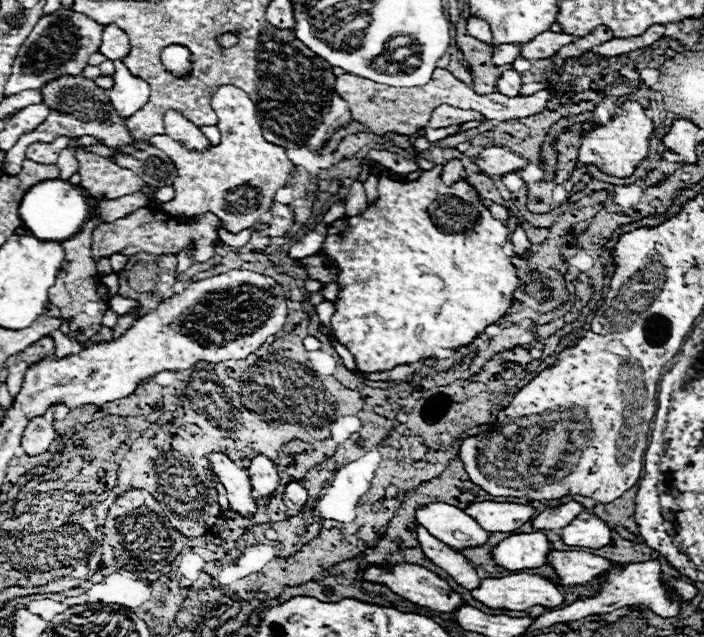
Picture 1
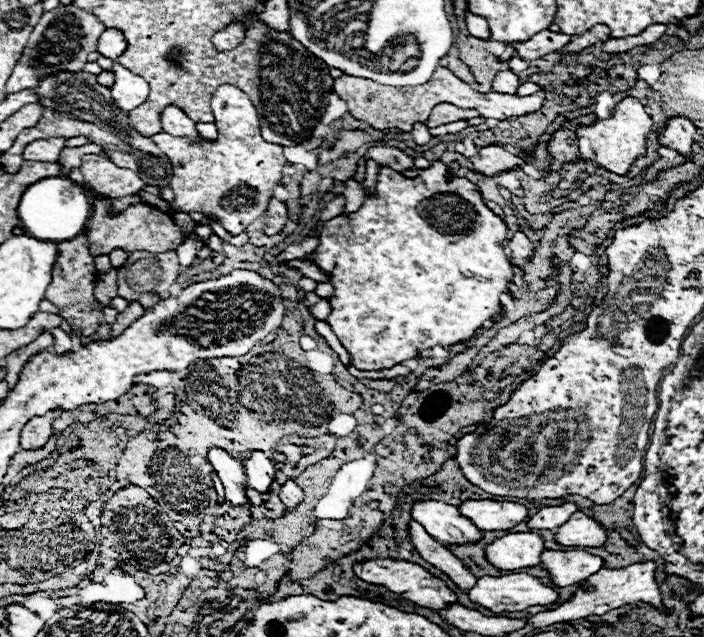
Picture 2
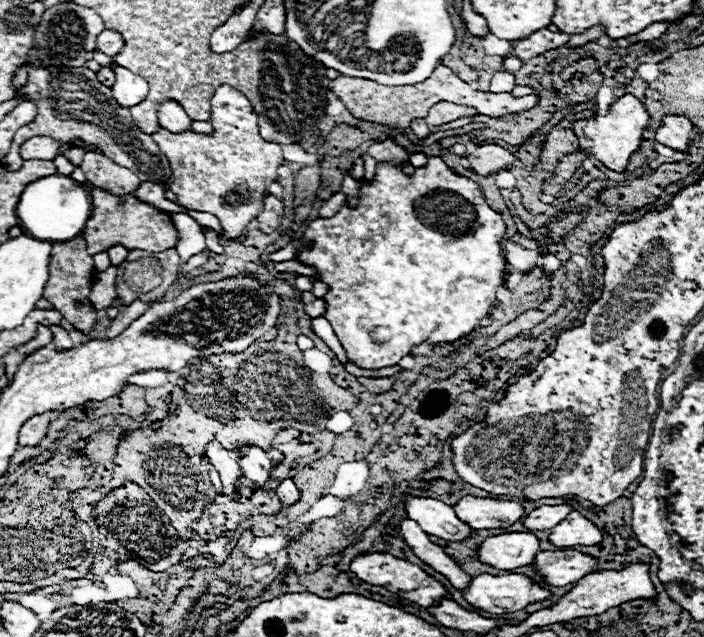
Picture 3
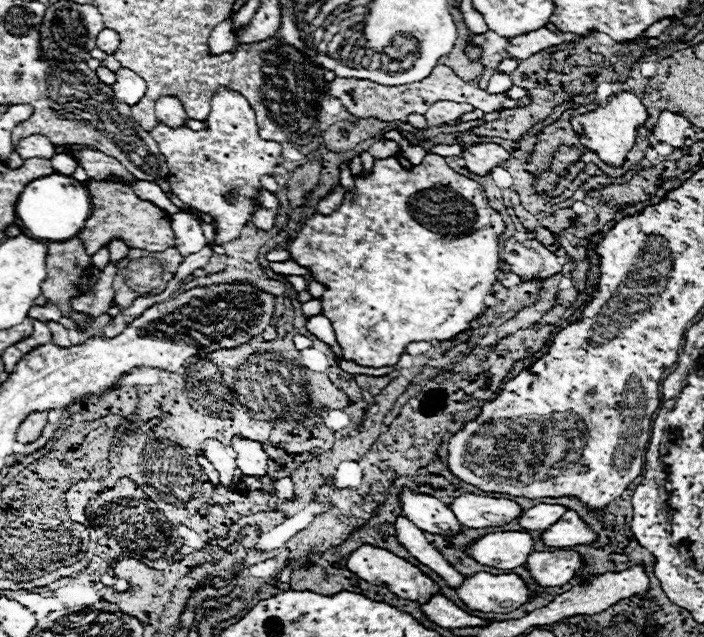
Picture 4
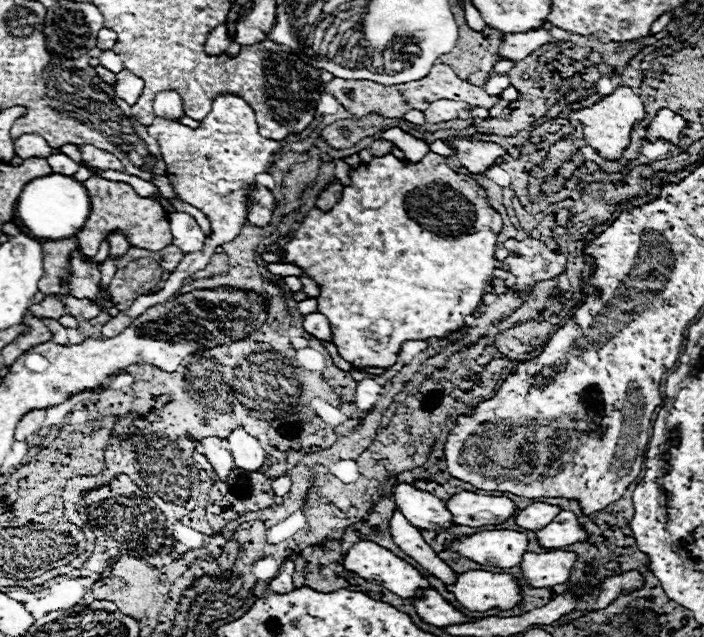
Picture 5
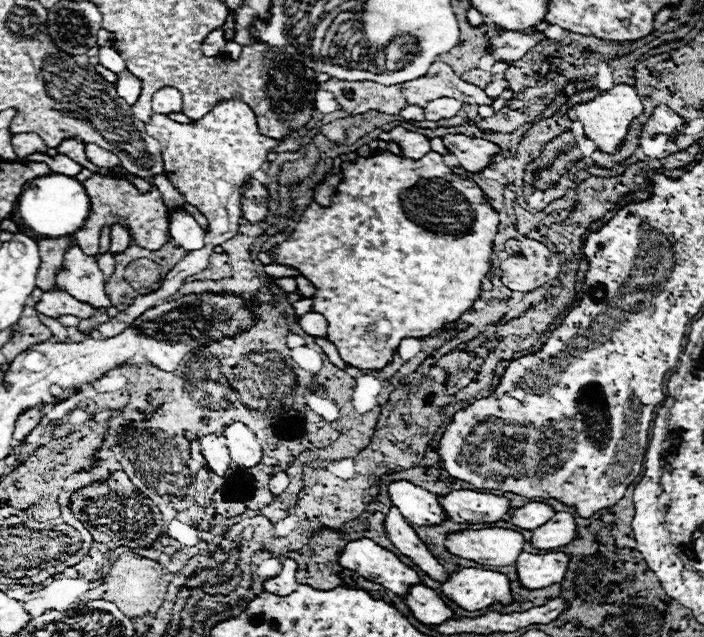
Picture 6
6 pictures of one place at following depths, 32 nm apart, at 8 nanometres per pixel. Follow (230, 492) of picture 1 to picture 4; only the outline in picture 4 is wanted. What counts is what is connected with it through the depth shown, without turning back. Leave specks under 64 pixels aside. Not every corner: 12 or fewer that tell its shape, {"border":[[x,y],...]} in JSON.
{"border":[[206,440],[204,456],[218,470],[224,488],[238,472],[234,450]]}

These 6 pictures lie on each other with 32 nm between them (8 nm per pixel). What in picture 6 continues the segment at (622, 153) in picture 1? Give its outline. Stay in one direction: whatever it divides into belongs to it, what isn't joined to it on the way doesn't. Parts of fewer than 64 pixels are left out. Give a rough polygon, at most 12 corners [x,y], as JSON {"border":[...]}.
{"border":[[618,84],[570,108],[598,150],[614,154],[644,112],[634,88]]}

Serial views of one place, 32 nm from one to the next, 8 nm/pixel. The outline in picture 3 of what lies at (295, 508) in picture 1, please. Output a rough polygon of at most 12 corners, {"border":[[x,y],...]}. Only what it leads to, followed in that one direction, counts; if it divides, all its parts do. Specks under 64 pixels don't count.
{"border":[[290,478],[280,482],[276,494],[282,504],[300,500],[300,490]]}

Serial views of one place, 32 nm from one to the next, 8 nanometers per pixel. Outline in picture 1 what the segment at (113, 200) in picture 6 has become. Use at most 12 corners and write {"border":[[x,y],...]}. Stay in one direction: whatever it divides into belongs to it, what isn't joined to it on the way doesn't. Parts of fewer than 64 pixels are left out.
{"border":[[138,210],[94,230],[92,258],[216,254],[220,218]]}

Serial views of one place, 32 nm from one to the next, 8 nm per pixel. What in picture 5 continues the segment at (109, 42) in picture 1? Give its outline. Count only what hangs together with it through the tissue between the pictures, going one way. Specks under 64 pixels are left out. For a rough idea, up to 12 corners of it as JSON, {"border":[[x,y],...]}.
{"border":[[106,28],[98,32],[98,48],[112,50],[118,36]]}

